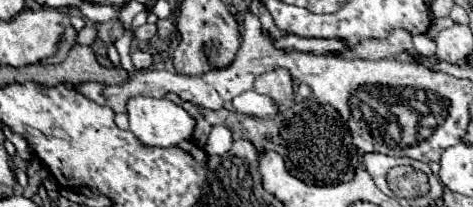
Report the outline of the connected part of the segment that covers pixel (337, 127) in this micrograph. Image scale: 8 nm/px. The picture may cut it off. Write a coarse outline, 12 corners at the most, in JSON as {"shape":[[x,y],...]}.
{"shape":[[315,99],[265,119],[201,109],[193,143],[225,125],[285,157],[307,185],[351,181],[359,151],[341,115]]}

